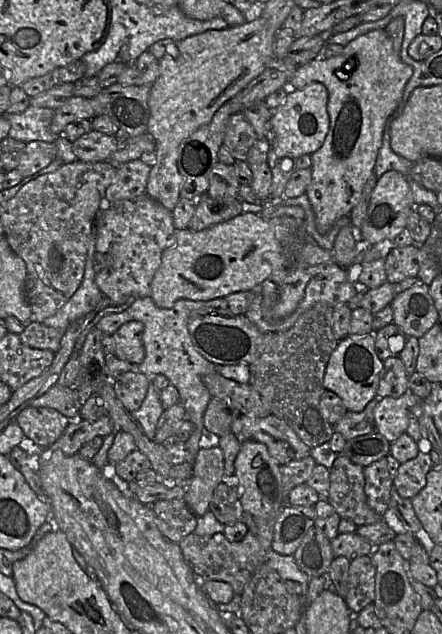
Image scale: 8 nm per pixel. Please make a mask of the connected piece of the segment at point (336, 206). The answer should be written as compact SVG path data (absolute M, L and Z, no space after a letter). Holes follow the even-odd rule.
M379 29L356 37L344 47L341 54L335 57L312 60L298 67L289 83L282 87L289 94L296 89L319 82L328 91L327 111L330 126L323 145L311 155L312 180L305 192L313 209L319 233L328 232L337 220L343 216L349 216L359 202L365 183L374 173L386 121L399 106L405 85L412 74L413 68L401 61L400 55L393 49L392 40L384 29ZM349 58L355 58L357 66L350 73L349 78L342 81L335 75L335 71L343 69Z

